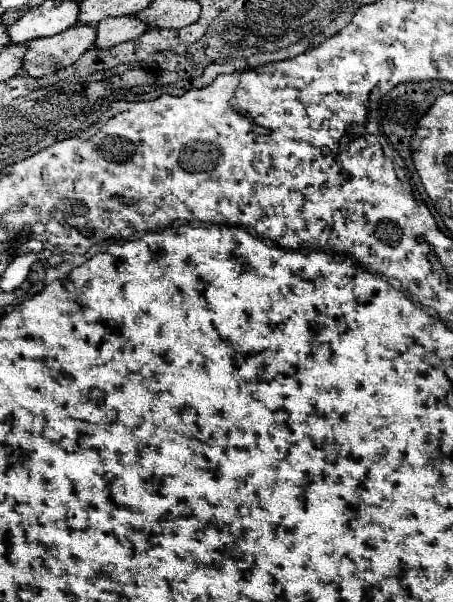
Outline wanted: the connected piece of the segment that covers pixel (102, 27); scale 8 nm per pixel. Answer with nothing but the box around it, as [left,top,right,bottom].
[95,16,147,48]

